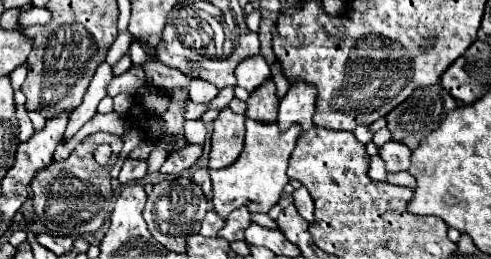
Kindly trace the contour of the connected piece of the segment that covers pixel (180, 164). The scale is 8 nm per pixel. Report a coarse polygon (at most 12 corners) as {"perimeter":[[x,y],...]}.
{"perimeter":[[186,143],[160,167],[162,175],[178,175],[192,167],[202,147]]}

